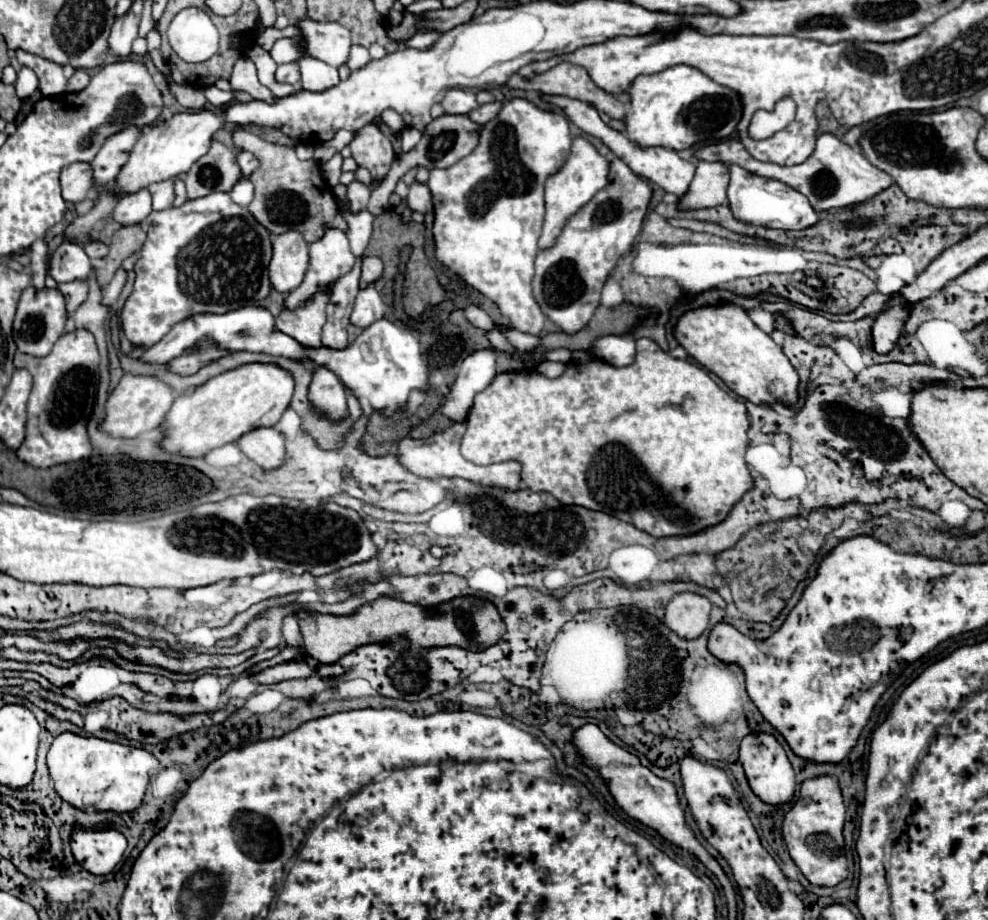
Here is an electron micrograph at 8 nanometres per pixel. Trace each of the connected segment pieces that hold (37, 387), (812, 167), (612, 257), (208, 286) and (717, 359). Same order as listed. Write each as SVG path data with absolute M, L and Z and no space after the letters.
M76 329L62 335L56 341L52 353L46 357L16 353L14 367L24 367L34 377L34 387L26 405L26 437L24 443L16 449L18 459L32 463L32 467L52 467L80 461L94 453L88 441L86 421L90 419L96 395L98 359L100 355L94 343L94 335L86 329Z
M830 133L820 135L818 141L816 141L814 153L802 165L794 165L794 167L782 167L782 165L776 165L776 163L762 163L762 161L754 159L744 149L744 145L736 139L724 139L720 143L702 147L702 149L696 151L696 157L704 159L704 161L734 163L734 165L740 165L754 175L778 179L778 181L794 187L796 191L804 193L810 199L810 203L816 211L842 209L842 207L852 207L856 203L866 203L868 199L876 197L880 191L886 191L894 183L888 173L874 167L860 151L856 151L854 147L846 145L844 141L840 141L838 137L834 137Z
M612 159L606 187L600 189L586 207L570 217L554 247L538 253L532 293L544 315L562 327L562 331L576 333L592 319L600 305L600 291L606 279L618 259L636 243L650 197L650 185L622 159Z
M210 193L208 197L200 197L200 199L192 199L192 201L186 201L182 207L170 207L166 211L152 211L144 223L146 227L146 243L144 247L140 249L140 259L134 263L134 273L136 273L136 279L134 279L134 289L132 289L132 295L126 299L124 303L124 309L120 313L120 321L122 321L122 329L124 329L124 335L126 339L134 345L134 347L152 347L154 343L158 343L176 323L184 321L184 319L190 319L192 315L198 315L198 313L224 313L224 311L234 311L236 307L248 307L248 305L254 305L258 301L262 301L264 297L268 297L270 293L270 281L268 281L268 263L270 263L270 255L272 255L272 245L270 245L270 233L266 227L262 227L260 223L256 223L256 219L252 217L252 213L246 209L246 207L240 207L236 205L228 193Z
M726 303L726 305L688 311L676 325L676 339L690 353L690 357L694 357L708 371L716 373L734 393L738 393L746 401L752 401L754 405L772 405L772 403L782 403L786 407L796 405L798 383L800 383L798 371L788 361L782 347L776 345L772 341L772 337L766 335L760 327L756 327L754 321L748 317L748 313L742 307Z

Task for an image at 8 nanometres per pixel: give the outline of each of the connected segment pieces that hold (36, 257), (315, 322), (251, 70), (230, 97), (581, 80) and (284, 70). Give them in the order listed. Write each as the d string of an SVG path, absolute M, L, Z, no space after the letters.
M38 239L32 247L30 247L30 271L34 275L32 285L36 291L40 291L44 287L44 261L46 261L46 241Z
M318 293L306 307L300 307L296 311L282 311L276 317L276 329L284 331L292 339L296 339L304 347L318 347L320 345L320 333L326 323L326 305L330 295Z
M244 55L236 61L232 77L230 77L230 85L234 91L246 91L250 93L254 99L260 99L264 103L272 103L272 99L278 99L268 87L264 87L258 77L256 77L256 67L254 63Z
M206 87L206 99L214 105L214 107L226 107L228 103L234 103L236 101L236 95L234 91L220 91L218 87Z
M560 63L560 65L552 67L550 71L540 73L540 75L536 75L536 77L532 77L532 79L522 79L520 75L512 75L512 79L508 79L506 85L512 87L512 89L532 89L532 91L538 91L538 93L564 95L564 97L570 97L570 99L578 99L578 101L584 101L584 103L592 105L596 111L606 113L610 119L624 119L624 117L626 117L626 107L624 107L624 103L618 101L614 95L606 93L604 89L596 87L596 83L590 79L588 71L584 71L584 67L574 65L574 63Z
M298 63L278 65L278 69L276 69L276 81L278 81L278 83L296 83L296 81L300 81Z

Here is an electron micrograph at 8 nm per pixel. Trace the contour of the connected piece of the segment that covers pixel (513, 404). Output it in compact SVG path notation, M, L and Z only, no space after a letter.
M636 339L636 349L638 349L636 361L626 367L614 367L602 361L590 361L590 363L568 363L568 369L558 379L548 379L538 371L528 371L528 369L496 375L494 381L484 391L480 391L480 395L476 395L474 405L468 411L466 433L462 437L462 455L476 465L490 465L490 463L514 459L522 465L522 481L528 489L536 493L540 491L552 493L562 505L580 505L592 511L604 511L626 523L632 523L634 527L650 533L652 537L694 535L724 521L732 511L732 507L754 487L752 475L744 461L744 453L750 443L748 441L750 421L748 421L746 401L736 399L728 391L724 391L702 367L692 365L690 361L670 357L652 339Z

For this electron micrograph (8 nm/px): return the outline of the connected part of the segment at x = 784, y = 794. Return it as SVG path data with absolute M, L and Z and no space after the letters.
M752 733L746 735L740 743L740 763L746 771L748 783L756 797L760 797L768 805L782 805L790 803L794 799L796 791L796 775L794 769L782 749L782 745L774 739L774 735L768 733Z

